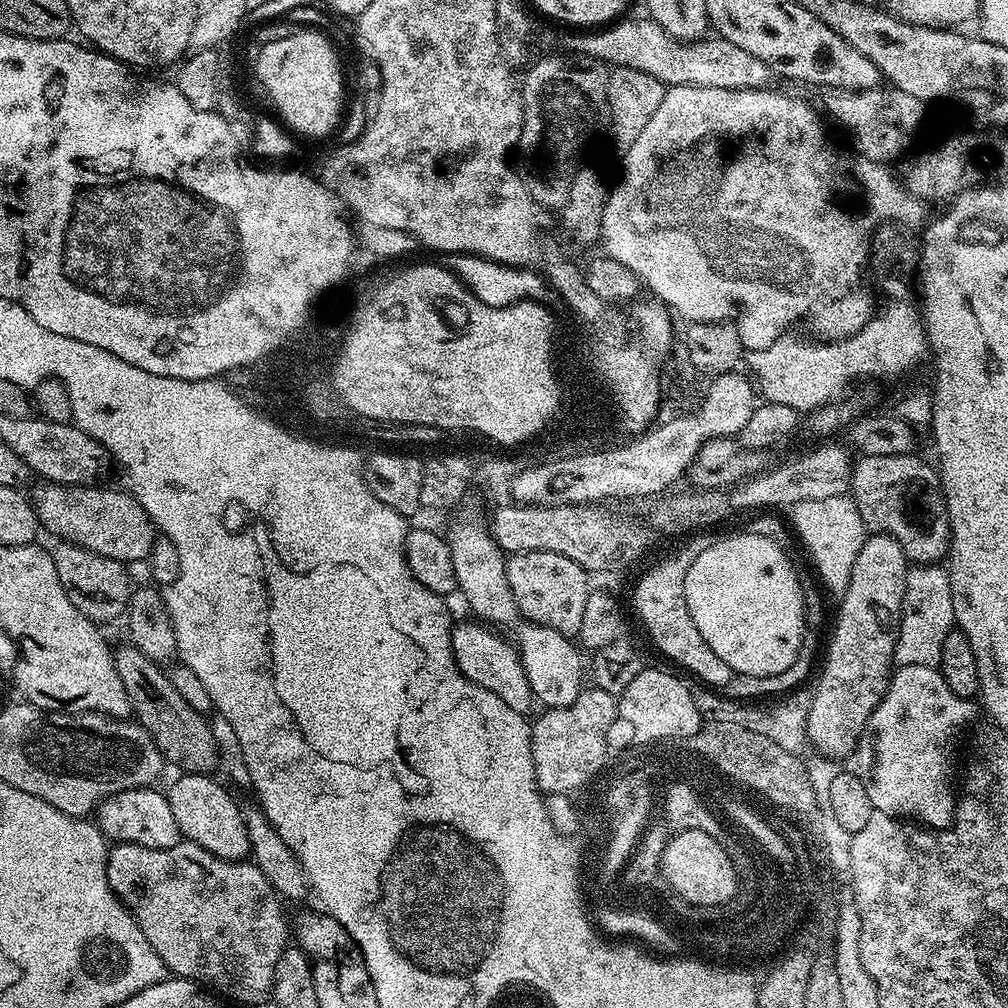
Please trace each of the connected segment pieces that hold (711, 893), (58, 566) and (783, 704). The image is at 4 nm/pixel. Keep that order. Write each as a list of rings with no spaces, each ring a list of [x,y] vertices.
[[[698,829],[677,831],[670,836],[668,845],[663,846],[660,853],[661,873],[668,872],[668,880],[672,880],[674,887],[680,888],[680,893],[688,896],[688,900],[696,900],[699,904],[728,900],[728,896],[732,896],[732,862],[716,848],[714,838]]]
[[[60,542],[57,545],[57,548],[53,547],[51,549],[51,554],[54,558],[54,570],[58,570],[58,578],[66,590],[70,602],[74,602],[74,606],[78,606],[80,613],[90,621],[101,622],[100,620],[116,620],[119,616],[121,619],[127,613],[128,600],[132,597],[134,591],[133,585],[128,585],[129,569],[121,564],[119,560],[106,558],[102,554],[94,554],[77,544]]]
[[[699,682],[691,685],[694,706],[708,719],[721,722],[739,722],[749,724],[749,727],[756,728],[763,737],[770,738],[783,749],[799,750],[805,749],[808,742],[808,719],[810,718],[810,706],[812,705],[813,689],[808,686],[793,688],[787,694],[781,694],[767,702],[741,702],[729,700],[727,696],[719,691],[713,690]]]

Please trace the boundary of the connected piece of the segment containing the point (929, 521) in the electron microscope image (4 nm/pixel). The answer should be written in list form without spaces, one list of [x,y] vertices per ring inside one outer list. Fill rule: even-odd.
[[[916,454],[860,456],[852,466],[850,495],[858,506],[858,514],[862,514],[865,529],[894,538],[913,565],[939,565],[952,547],[952,527],[937,469],[918,457]]]

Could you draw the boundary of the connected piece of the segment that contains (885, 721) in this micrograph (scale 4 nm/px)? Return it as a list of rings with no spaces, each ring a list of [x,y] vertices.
[[[906,665],[897,667],[892,673],[892,679],[888,681],[888,689],[882,698],[882,702],[878,702],[878,706],[874,710],[874,714],[870,714],[870,718],[864,724],[864,732],[860,735],[860,743],[856,745],[854,753],[855,771],[862,778],[862,782],[866,786],[866,794],[870,794],[870,802],[873,809],[878,812],[884,812],[887,816],[895,816],[897,818],[907,818],[912,822],[919,822],[921,825],[930,828],[949,828],[953,820],[956,819],[956,802],[957,793],[952,793],[952,780],[948,777],[948,743],[952,740],[952,735],[959,728],[964,728],[976,716],[976,708],[978,712],[978,704],[975,699],[967,700],[958,694],[954,694],[954,690],[950,690],[950,686],[946,686],[946,678],[942,678],[939,667],[930,665]]]

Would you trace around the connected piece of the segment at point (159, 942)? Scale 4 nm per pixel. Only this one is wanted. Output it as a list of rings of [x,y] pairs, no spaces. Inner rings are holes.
[[[185,839],[169,848],[116,842],[108,850],[106,878],[173,977],[191,980],[240,1004],[260,1004],[271,997],[278,958],[290,944],[290,924],[284,921],[281,897],[251,859],[218,858]]]

